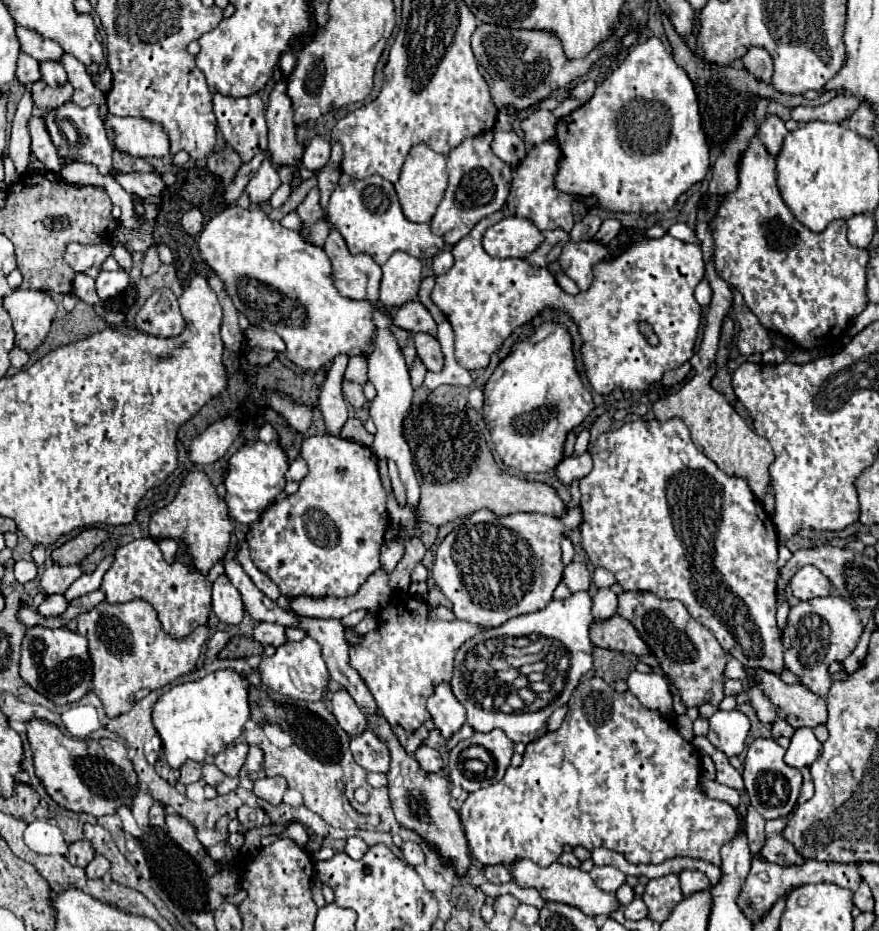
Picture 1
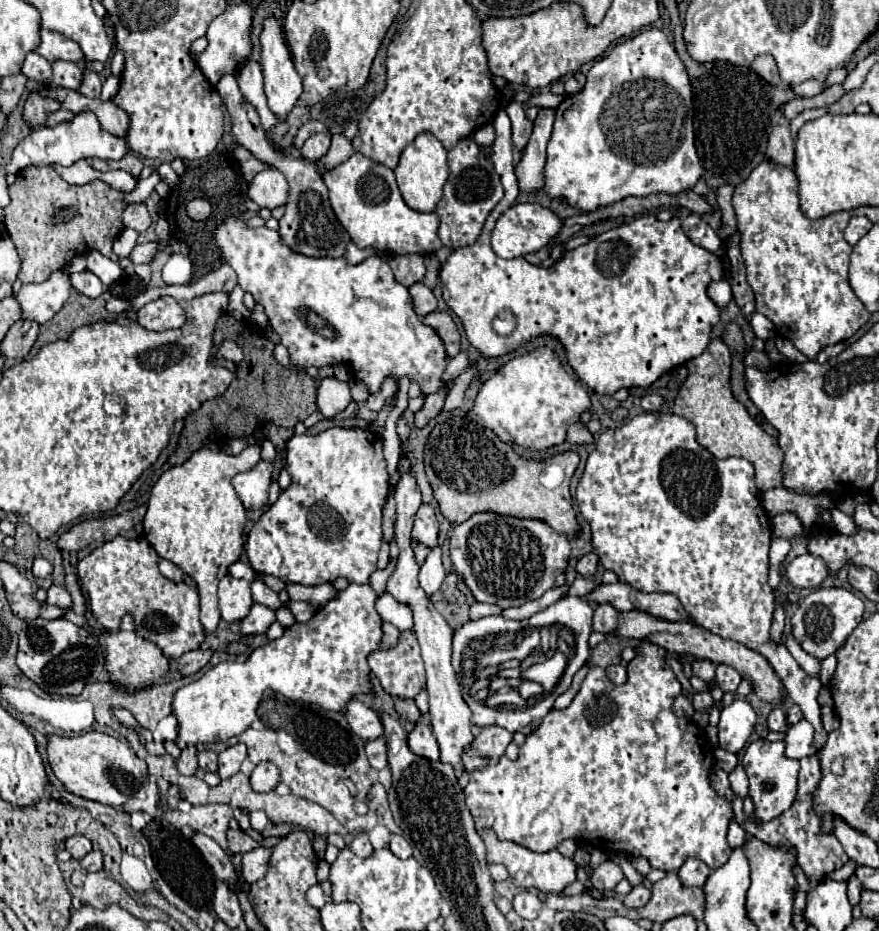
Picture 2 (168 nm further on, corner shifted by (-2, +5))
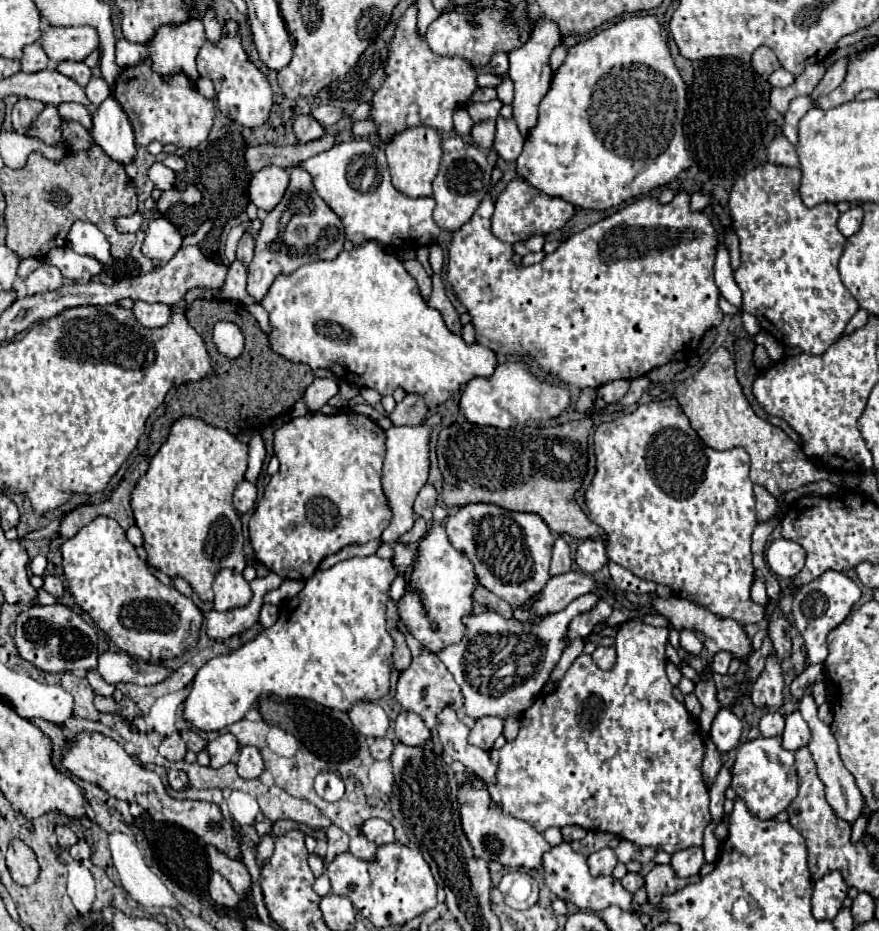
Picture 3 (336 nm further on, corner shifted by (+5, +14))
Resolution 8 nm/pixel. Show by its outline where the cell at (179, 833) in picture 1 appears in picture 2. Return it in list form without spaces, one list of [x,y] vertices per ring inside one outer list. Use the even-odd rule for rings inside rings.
[[[195,831],[195,833],[191,835],[191,841],[193,841],[195,847],[201,851],[201,855],[205,857],[205,861],[211,865],[211,869],[213,869],[213,873],[215,873],[217,879],[221,879],[221,881],[225,881],[225,883],[233,883],[233,881],[237,879],[235,867],[233,867],[231,859],[227,857],[227,853],[225,853],[211,837]]]

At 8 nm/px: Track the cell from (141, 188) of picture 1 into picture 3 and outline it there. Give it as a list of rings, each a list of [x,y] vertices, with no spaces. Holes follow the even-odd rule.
[[[154,162],[154,164],[150,166],[148,178],[154,182],[156,188],[160,188],[160,190],[170,190],[172,184],[174,184],[176,174],[174,174],[174,170],[170,170],[168,166],[164,166],[162,162]]]

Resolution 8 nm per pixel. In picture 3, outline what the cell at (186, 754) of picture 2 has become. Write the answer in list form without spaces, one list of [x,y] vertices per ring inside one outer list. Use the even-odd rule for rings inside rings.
[[[178,732],[166,736],[160,744],[160,754],[168,760],[184,760],[184,754],[186,754],[186,744],[184,740],[180,738]]]

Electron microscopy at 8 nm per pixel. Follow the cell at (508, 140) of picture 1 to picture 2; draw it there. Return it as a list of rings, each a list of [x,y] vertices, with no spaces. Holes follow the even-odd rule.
[[[493,125],[481,127],[479,131],[475,131],[475,133],[471,135],[471,139],[473,139],[475,143],[479,143],[481,147],[491,147],[493,141],[495,141],[495,129],[493,129]]]

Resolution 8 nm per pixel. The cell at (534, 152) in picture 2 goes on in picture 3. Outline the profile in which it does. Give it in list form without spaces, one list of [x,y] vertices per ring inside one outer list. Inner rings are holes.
[[[538,18],[532,24],[532,32],[528,42],[510,52],[510,70],[508,76],[512,76],[514,82],[514,102],[512,102],[512,118],[518,124],[518,130],[522,132],[522,136],[528,134],[528,130],[536,124],[538,118],[538,104],[544,98],[544,94],[550,88],[550,80],[552,80],[552,68],[548,64],[548,58],[552,54],[552,50],[562,42],[560,36],[560,28],[556,26],[556,22],[546,20],[546,18]]]

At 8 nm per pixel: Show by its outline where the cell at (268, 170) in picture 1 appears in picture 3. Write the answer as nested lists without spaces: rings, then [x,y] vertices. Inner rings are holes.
[[[266,166],[264,170],[256,172],[250,180],[250,188],[248,188],[248,194],[250,194],[250,200],[270,212],[272,208],[278,206],[280,198],[284,196],[284,190],[288,188],[288,172],[284,168],[278,168],[278,166]]]

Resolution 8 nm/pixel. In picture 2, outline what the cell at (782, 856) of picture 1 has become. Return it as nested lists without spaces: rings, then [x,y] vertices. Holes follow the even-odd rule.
[[[817,755],[813,757],[805,757],[801,759],[801,771],[799,771],[799,789],[797,789],[797,799],[795,803],[785,811],[781,813],[779,817],[775,817],[773,821],[759,821],[755,819],[753,815],[745,815],[743,811],[743,799],[739,795],[735,795],[733,799],[733,811],[735,811],[735,819],[737,823],[745,829],[745,833],[757,837],[759,841],[767,843],[767,845],[773,845],[773,847],[781,847],[781,849],[795,849],[795,855],[797,855],[797,863],[801,865],[801,869],[805,871],[805,875],[811,879],[811,881],[819,881],[823,875],[835,871],[835,869],[841,869],[845,863],[847,863],[847,855],[841,847],[841,843],[835,839],[835,835],[825,835],[821,833],[819,829],[819,819],[817,815],[813,813],[813,803],[811,803],[811,795],[817,787],[821,779],[821,769],[819,769],[819,759]]]

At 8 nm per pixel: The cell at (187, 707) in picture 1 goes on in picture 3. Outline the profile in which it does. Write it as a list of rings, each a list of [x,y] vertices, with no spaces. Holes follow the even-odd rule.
[[[378,556],[348,558],[328,570],[316,570],[304,582],[304,588],[284,604],[274,626],[264,628],[240,650],[216,656],[200,668],[184,706],[184,718],[204,732],[220,732],[244,718],[260,694],[278,694],[282,698],[308,698],[326,708],[348,712],[356,702],[374,702],[390,690],[390,662],[394,640],[386,630],[386,600],[396,568],[392,560]]]

